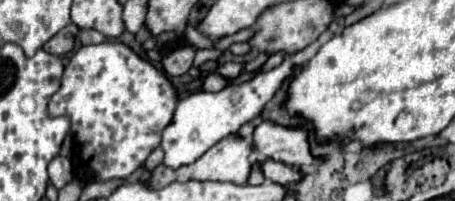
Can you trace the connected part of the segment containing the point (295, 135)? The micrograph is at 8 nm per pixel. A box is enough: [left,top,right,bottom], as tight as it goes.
[254,122,318,166]

